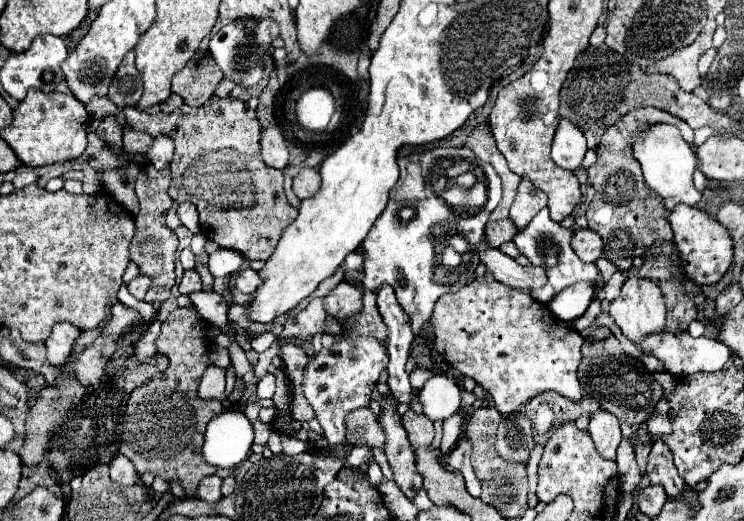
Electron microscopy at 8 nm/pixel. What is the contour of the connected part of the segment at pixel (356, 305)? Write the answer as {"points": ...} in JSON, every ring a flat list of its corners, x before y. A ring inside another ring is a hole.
{"points":[[342,280,332,292,324,296,324,310,336,320,360,312,360,304,362,304,362,288,346,280]]}

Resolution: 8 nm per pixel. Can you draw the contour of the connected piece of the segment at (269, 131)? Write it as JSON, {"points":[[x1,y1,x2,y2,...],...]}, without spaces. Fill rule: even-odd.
{"points":[[276,124,268,126,262,132,262,158,268,166,284,170,288,166,288,146,284,142,284,136]]}

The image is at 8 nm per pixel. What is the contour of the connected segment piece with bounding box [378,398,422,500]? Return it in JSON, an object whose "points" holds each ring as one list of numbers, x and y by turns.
{"points":[[382,398,380,408,382,410,380,410,378,420,386,434,384,452,394,472,394,482,406,494,406,498,412,500,418,494,418,490,422,490,422,476,416,470,414,450,406,438,406,430,400,422,400,414,396,414,396,400]]}

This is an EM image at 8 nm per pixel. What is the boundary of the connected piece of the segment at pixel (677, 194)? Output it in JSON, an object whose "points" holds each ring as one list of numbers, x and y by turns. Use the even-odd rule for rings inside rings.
{"points":[[672,124,648,126,644,132,640,132,632,138,630,148,632,148,632,156,642,166,642,176,644,176,646,186,662,198,666,210,672,210,680,202,694,206,700,200,702,194,692,184,692,174,696,170,698,160,696,160,696,154,692,152,692,148,684,142,684,138,676,126,672,126]]}

